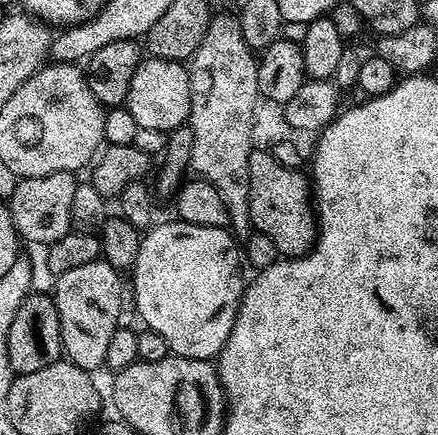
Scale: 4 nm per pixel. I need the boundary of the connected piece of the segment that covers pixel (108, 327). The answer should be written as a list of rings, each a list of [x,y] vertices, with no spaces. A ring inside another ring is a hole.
[[[98,258],[90,265],[62,273],[55,280],[54,298],[62,325],[63,354],[69,362],[89,373],[96,373],[104,367],[110,337],[114,337],[116,328],[122,323],[120,306],[124,303],[126,287],[120,284],[120,275],[117,268]]]

